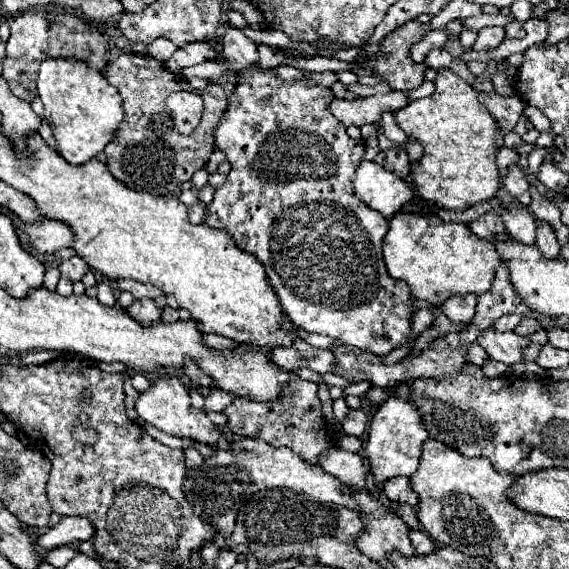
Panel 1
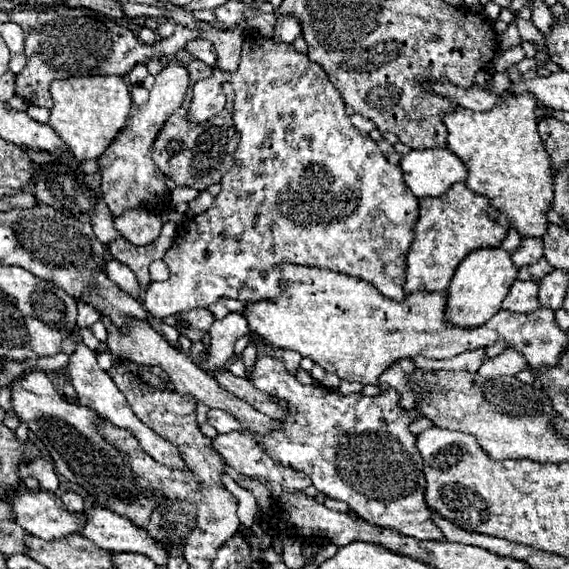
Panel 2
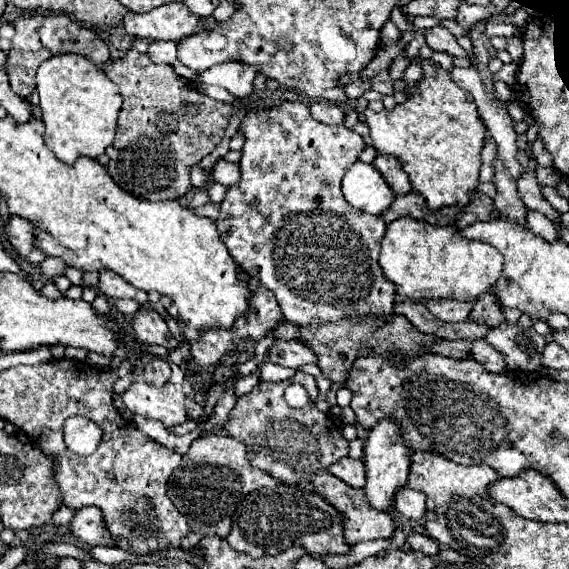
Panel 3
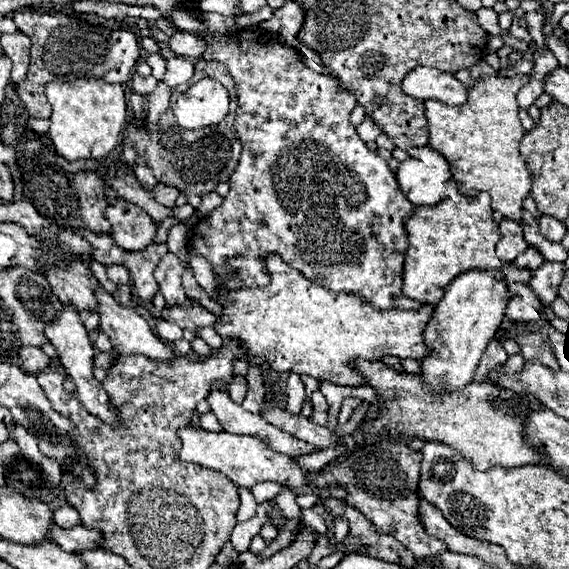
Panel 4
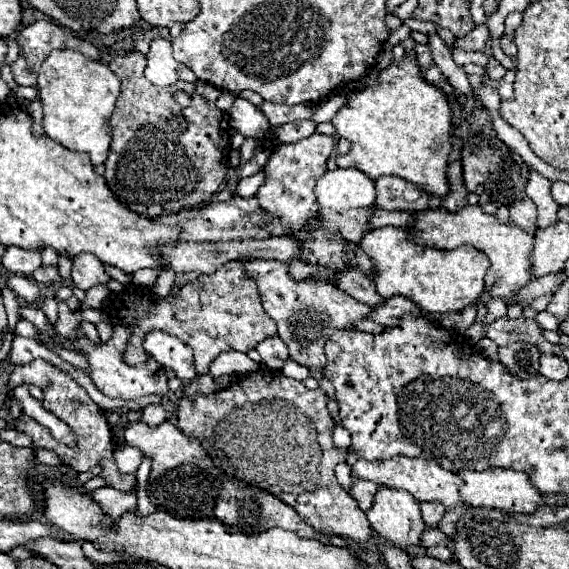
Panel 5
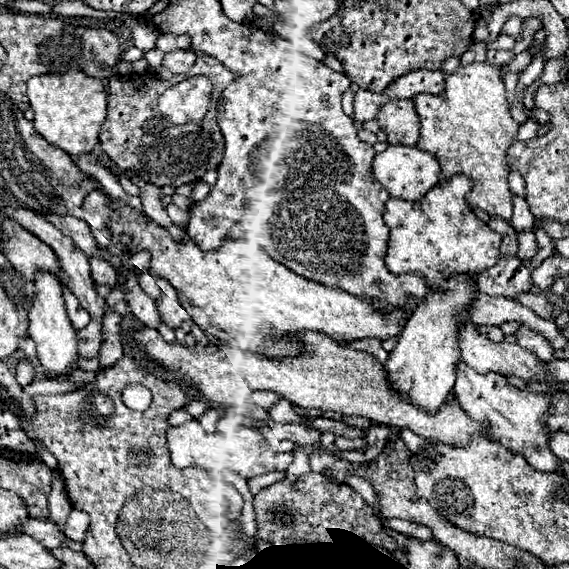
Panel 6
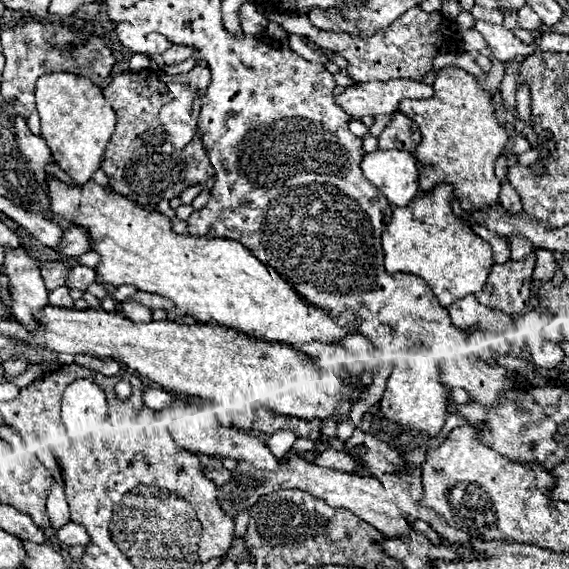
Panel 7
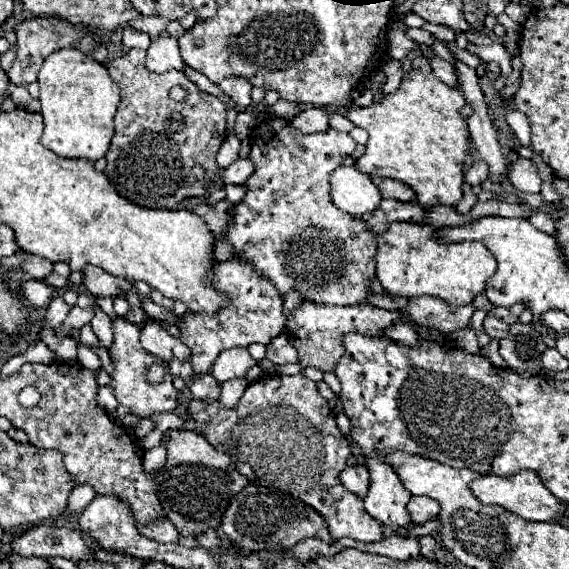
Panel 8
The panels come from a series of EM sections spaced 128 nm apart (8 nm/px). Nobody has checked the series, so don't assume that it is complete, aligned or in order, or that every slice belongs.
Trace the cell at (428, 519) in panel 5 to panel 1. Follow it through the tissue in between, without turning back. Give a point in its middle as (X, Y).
(400, 489)

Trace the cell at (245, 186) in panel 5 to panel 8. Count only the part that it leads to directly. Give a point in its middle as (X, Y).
(233, 193)

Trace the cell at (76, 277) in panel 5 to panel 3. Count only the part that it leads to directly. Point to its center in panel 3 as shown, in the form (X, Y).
(114, 288)

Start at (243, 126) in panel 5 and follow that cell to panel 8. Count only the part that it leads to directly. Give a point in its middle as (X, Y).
(239, 89)

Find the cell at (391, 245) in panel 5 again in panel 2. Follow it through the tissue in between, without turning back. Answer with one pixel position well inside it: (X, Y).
(451, 227)

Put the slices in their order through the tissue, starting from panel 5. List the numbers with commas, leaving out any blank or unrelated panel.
5, 8, 3, 1, 7, 6, 4, 2

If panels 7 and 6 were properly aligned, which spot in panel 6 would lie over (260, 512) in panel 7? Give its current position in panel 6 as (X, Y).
(259, 507)

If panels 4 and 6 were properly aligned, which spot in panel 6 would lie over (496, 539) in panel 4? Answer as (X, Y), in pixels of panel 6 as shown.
(484, 525)

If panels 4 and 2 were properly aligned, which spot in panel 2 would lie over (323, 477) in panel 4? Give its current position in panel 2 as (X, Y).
(317, 467)

